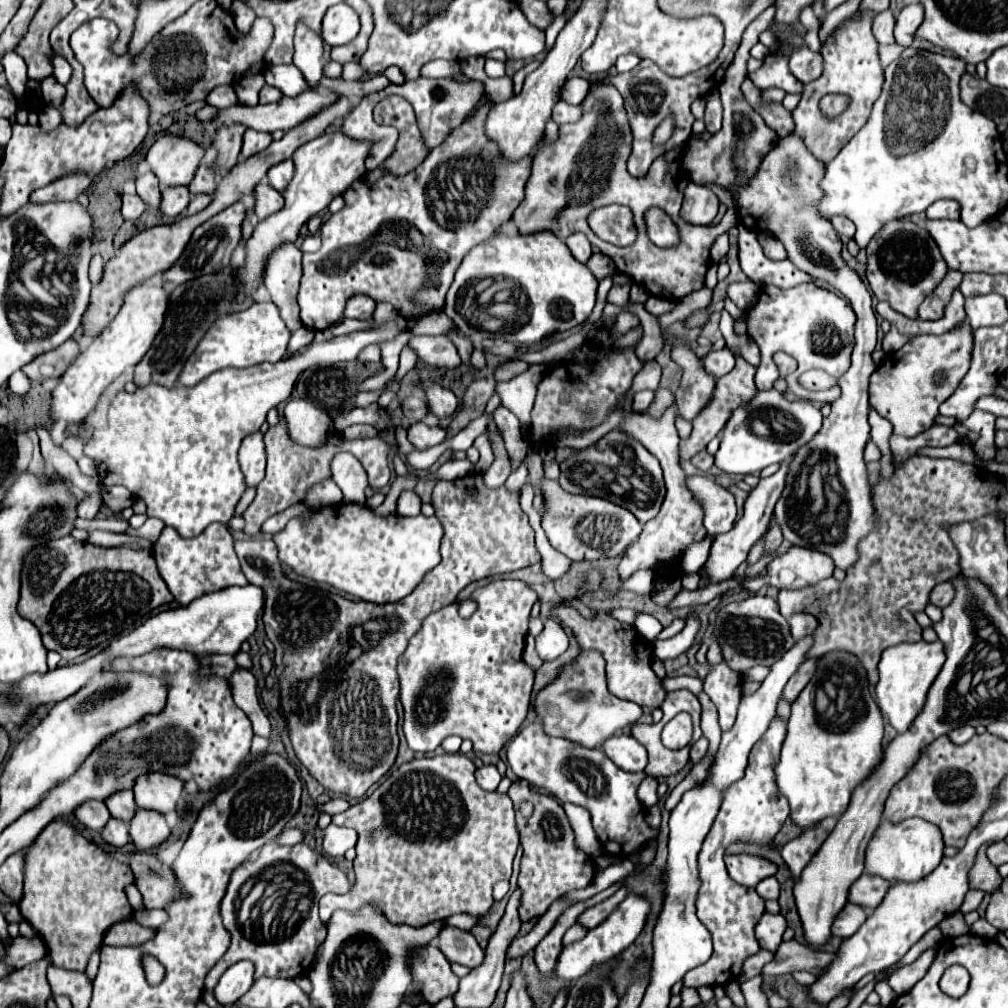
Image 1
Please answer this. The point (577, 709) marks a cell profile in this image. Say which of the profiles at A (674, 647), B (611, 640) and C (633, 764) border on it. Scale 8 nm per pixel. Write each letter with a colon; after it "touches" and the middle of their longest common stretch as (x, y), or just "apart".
A: apart
B: touches (606, 679)
C: touches (608, 738)

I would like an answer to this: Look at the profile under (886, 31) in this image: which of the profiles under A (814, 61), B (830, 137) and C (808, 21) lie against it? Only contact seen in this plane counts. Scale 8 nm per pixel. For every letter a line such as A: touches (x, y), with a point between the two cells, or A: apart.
A: apart
B: touches (872, 31)
C: apart

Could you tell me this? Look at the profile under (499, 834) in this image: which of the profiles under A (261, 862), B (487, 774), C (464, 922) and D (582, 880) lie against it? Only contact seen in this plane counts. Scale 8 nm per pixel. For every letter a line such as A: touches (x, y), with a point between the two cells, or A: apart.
A: touches (322, 897)
B: touches (480, 786)
C: touches (463, 912)
D: touches (514, 817)

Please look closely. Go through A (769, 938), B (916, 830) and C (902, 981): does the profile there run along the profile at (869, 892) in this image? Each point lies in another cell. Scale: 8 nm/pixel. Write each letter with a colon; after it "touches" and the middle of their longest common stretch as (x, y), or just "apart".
A: apart
B: touches (878, 876)
C: apart

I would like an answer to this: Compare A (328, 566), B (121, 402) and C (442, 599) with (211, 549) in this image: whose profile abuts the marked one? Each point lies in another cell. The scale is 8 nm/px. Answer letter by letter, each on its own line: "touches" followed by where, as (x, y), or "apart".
A: apart
B: touches (197, 534)
C: touches (239, 561)

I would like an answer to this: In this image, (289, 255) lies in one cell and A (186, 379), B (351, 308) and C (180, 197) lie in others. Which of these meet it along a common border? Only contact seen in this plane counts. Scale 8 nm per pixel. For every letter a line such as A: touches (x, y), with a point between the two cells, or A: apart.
A: touches (280, 316)
B: apart
C: apart

